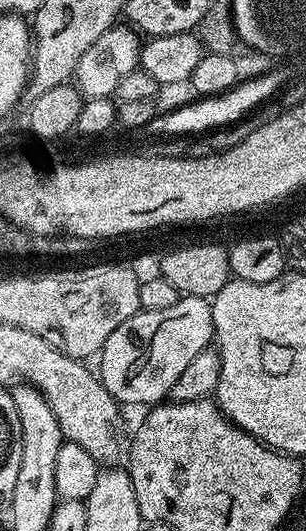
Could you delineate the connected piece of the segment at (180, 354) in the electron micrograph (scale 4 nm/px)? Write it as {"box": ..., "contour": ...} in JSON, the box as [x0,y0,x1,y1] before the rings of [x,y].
{"box":[96,296,214,407],"contour":[[[179,296],[178,302],[165,311],[141,311],[132,314],[104,343],[100,356],[97,358],[96,376],[102,382],[115,401],[126,405],[146,405],[153,407],[169,394],[172,383],[180,379],[181,373],[188,368],[188,363],[200,355],[200,351],[211,348],[214,341],[214,324],[210,301],[204,297]]]}

